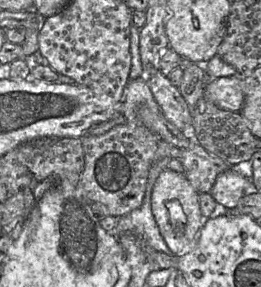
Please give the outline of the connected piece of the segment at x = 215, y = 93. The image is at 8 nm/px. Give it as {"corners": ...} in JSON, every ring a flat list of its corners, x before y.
{"corners":[[230,76,209,79,204,96,219,108,241,112,244,104,242,78]]}

